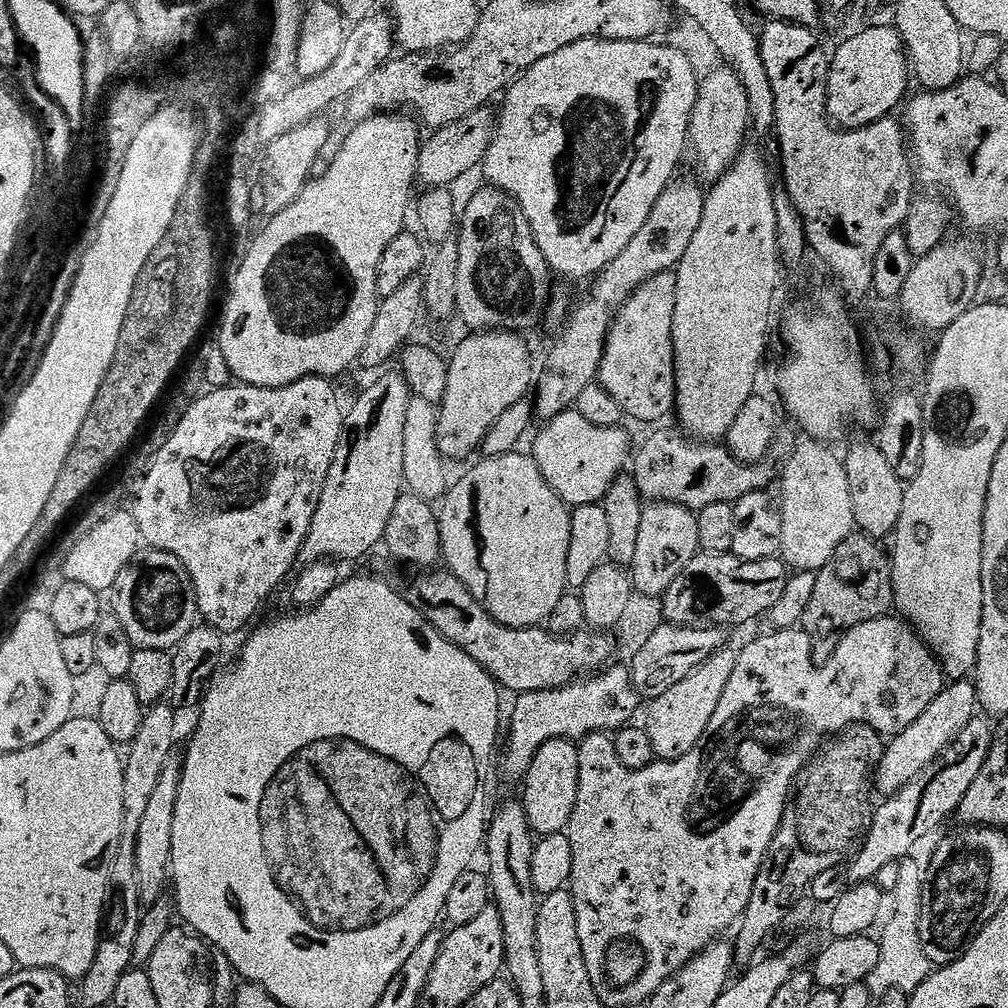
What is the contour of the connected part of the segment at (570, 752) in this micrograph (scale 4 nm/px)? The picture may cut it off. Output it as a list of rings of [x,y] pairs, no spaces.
[[[551,740],[534,754],[522,781],[528,824],[537,837],[558,834],[567,829],[574,802],[578,798],[578,747],[571,740]]]

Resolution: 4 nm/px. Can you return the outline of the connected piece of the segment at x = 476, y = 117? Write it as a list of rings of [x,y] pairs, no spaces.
[[[485,106],[466,114],[466,118],[458,118],[458,122],[450,122],[450,126],[437,128],[432,137],[425,139],[420,145],[420,157],[416,167],[416,179],[425,189],[446,188],[455,185],[455,180],[463,178],[467,172],[481,167],[490,150],[490,142],[496,133],[498,116],[491,107]]]

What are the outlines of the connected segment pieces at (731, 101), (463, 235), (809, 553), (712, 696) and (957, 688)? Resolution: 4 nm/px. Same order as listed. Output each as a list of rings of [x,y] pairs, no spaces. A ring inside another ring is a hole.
[[[729,66],[721,67],[701,79],[688,127],[687,151],[690,153],[690,160],[692,156],[696,163],[695,175],[701,181],[708,180],[707,182],[720,180],[722,174],[730,170],[730,166],[745,147],[744,135],[749,135],[750,132],[746,90],[743,89],[735,69]]]
[[[483,186],[471,197],[467,197],[458,220],[460,253],[458,254],[458,302],[456,310],[459,319],[464,319],[472,330],[503,330],[517,334],[528,334],[531,328],[540,324],[544,307],[548,304],[548,291],[552,284],[548,281],[550,269],[544,261],[538,242],[530,230],[530,222],[520,204],[511,192],[500,188]]]
[[[811,438],[802,441],[791,454],[782,472],[782,498],[780,509],[782,518],[782,542],[780,556],[793,571],[818,572],[824,568],[841,547],[853,535],[853,507],[850,497],[850,482],[846,476],[843,459],[836,456],[827,443]]]
[[[731,646],[720,648],[698,670],[694,670],[678,686],[670,686],[666,694],[655,697],[648,708],[646,727],[650,734],[650,742],[654,742],[654,750],[661,760],[677,760],[694,746],[706,734],[706,726],[710,726],[710,718],[714,718],[714,710],[718,710],[718,702],[722,702],[722,694],[726,690],[726,682],[730,682],[730,674],[734,674],[737,649]]]
[[[968,680],[949,683],[938,694],[938,698],[934,698],[934,702],[930,702],[930,706],[926,706],[926,710],[919,716],[918,722],[910,722],[910,726],[906,726],[906,730],[902,730],[897,736],[891,737],[887,741],[884,757],[874,777],[875,787],[879,791],[881,788],[885,792],[883,794],[885,797],[895,796],[898,790],[902,790],[902,786],[906,786],[918,774],[922,774],[922,770],[926,770],[926,766],[930,766],[939,758],[940,751],[950,742],[954,742],[956,735],[971,722],[977,712],[975,683]]]

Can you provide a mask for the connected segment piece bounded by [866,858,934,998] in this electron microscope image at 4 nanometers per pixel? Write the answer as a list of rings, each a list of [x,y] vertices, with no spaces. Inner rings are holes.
[[[905,858],[899,861],[900,869],[898,870],[898,886],[894,893],[894,899],[891,901],[890,912],[892,908],[892,917],[883,921],[882,927],[878,932],[880,942],[880,957],[878,958],[878,966],[874,966],[874,970],[868,975],[867,986],[872,991],[873,997],[880,997],[886,994],[886,990],[897,986],[915,986],[926,982],[926,978],[931,976],[934,966],[926,958],[926,954],[922,950],[922,938],[918,934],[918,922],[920,921],[920,899],[924,897],[924,881],[926,879],[925,869],[918,861],[913,858]]]

